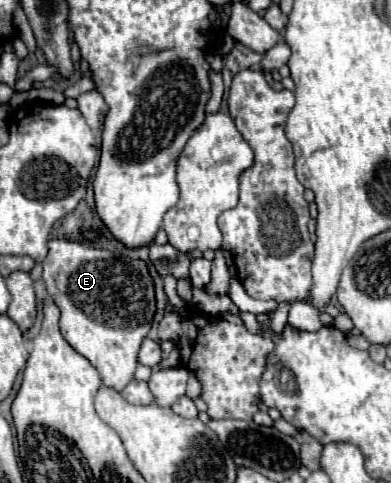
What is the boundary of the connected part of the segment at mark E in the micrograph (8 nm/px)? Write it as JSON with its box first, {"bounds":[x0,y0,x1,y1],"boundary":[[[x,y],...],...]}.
{"bounds":[42,239,156,391],"boundary":[[[66,239],[48,241],[48,255],[42,261],[46,291],[60,309],[62,337],[84,355],[108,387],[120,391],[130,383],[138,367],[138,349],[150,331],[156,311],[154,283],[146,263],[122,263],[110,251],[92,249]]]}

